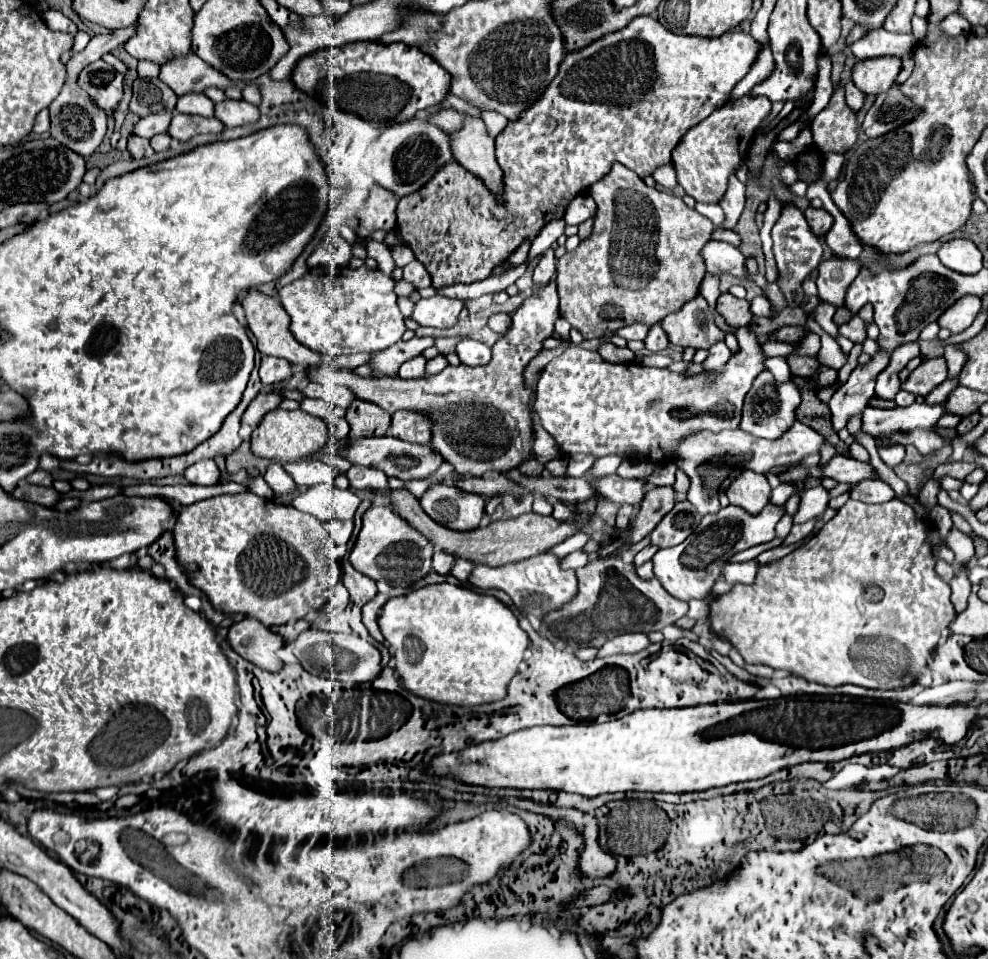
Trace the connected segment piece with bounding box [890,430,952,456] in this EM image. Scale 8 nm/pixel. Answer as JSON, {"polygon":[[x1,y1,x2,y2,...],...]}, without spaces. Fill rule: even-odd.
{"polygon":[[910,430,910,432,892,432,890,434,890,440,892,442,898,442,898,444,912,444,918,448,918,452,922,456,928,456,930,452,942,448,942,446,950,446,952,442,950,440,944,440,940,436,936,436,932,430]]}

